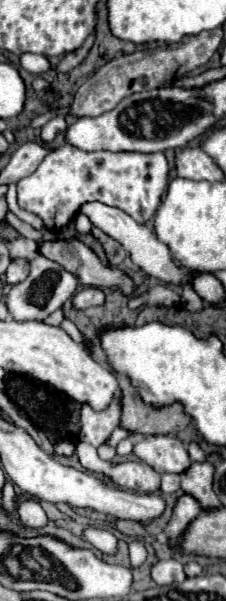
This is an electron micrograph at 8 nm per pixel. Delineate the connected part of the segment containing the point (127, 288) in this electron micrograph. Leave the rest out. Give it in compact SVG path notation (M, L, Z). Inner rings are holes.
M78 238L54 240L54 242L44 240L38 252L62 264L70 272L76 272L82 286L118 288L124 296L132 296L136 290L136 282L124 270L102 264L100 258Z

